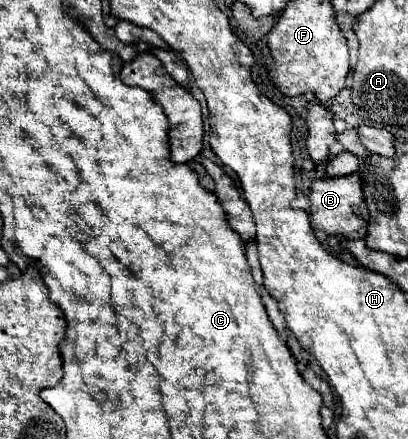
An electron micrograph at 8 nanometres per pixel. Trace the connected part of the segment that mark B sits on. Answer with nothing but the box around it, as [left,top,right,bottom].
[308,177,366,239]

